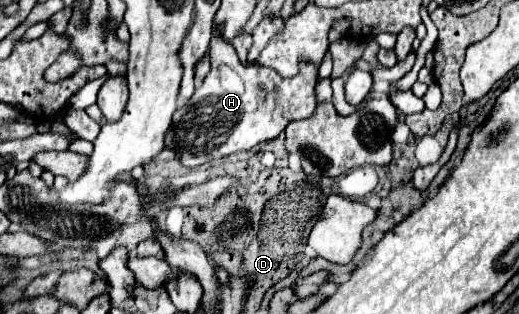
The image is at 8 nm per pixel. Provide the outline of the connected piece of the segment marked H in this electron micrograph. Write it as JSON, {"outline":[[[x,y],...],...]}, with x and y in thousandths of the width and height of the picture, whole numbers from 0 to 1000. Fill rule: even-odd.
{"outline":[[[416,70],[408,83],[405,172],[405,236],[393,248],[389,274],[378,280],[374,306],[339,350],[331,401],[316,439],[320,471],[343,490],[351,529],[378,535],[447,484],[486,478],[501,452],[532,439],[559,389],[593,376],[605,357],[605,274],[613,229],[605,204],[586,197],[578,229],[563,248],[543,248],[532,223],[505,210],[466,210],[455,159],[420,108]],[[497,268],[509,274],[509,299],[497,293]]]}

